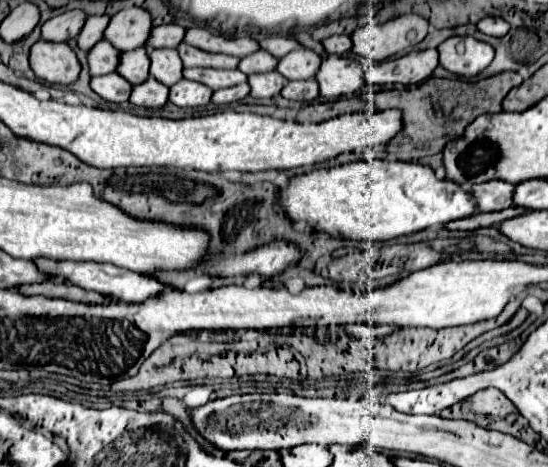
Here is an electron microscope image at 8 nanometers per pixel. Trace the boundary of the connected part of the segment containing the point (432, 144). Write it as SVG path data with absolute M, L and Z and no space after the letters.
M515 71L497 73L489 79L481 79L475 83L465 83L459 79L433 79L429 77L421 85L413 89L393 89L383 91L375 97L375 109L399 109L401 119L405 119L405 127L401 135L395 135L387 145L387 153L397 159L419 159L425 155L441 153L445 143L461 137L465 127L481 113L499 113L501 101L509 93L511 87L519 85L523 79Z

